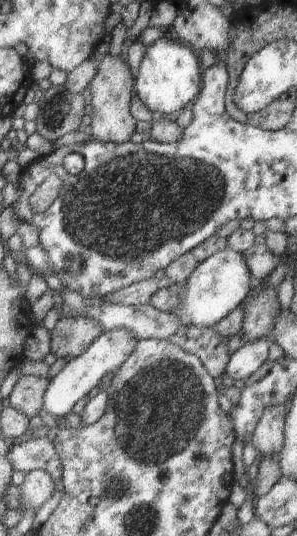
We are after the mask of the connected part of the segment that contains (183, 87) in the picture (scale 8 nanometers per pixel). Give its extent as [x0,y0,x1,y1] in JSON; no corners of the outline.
[133,34,202,118]

